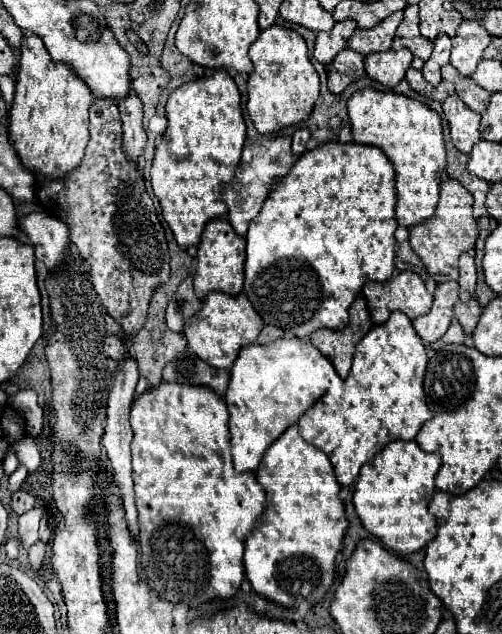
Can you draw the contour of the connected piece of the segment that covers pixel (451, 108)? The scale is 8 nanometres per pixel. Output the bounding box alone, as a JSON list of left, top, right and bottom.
[443,94,481,154]

